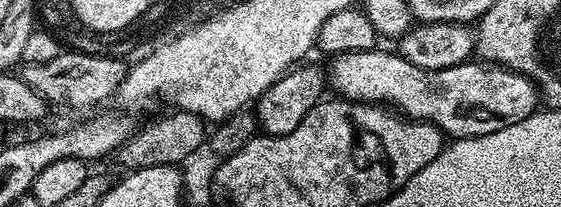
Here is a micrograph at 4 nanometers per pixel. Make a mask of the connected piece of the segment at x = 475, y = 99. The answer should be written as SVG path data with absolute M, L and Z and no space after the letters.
M376 48L365 52L336 54L330 62L329 86L339 93L336 95L340 99L348 102L390 104L406 117L421 122L432 122L438 130L452 139L485 136L489 132L509 128L509 124L517 124L517 120L525 120L541 106L541 95L535 83L530 82L523 74L504 70L501 66L488 64L482 60L468 60L459 66L444 70L426 70L417 68L417 64L409 64L409 60L402 58L398 52L391 51L390 54L387 50Z

